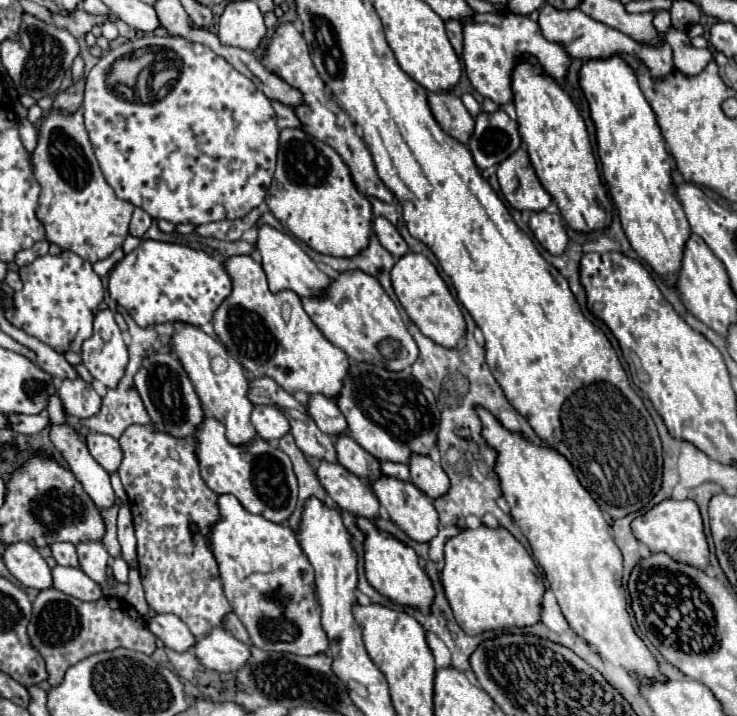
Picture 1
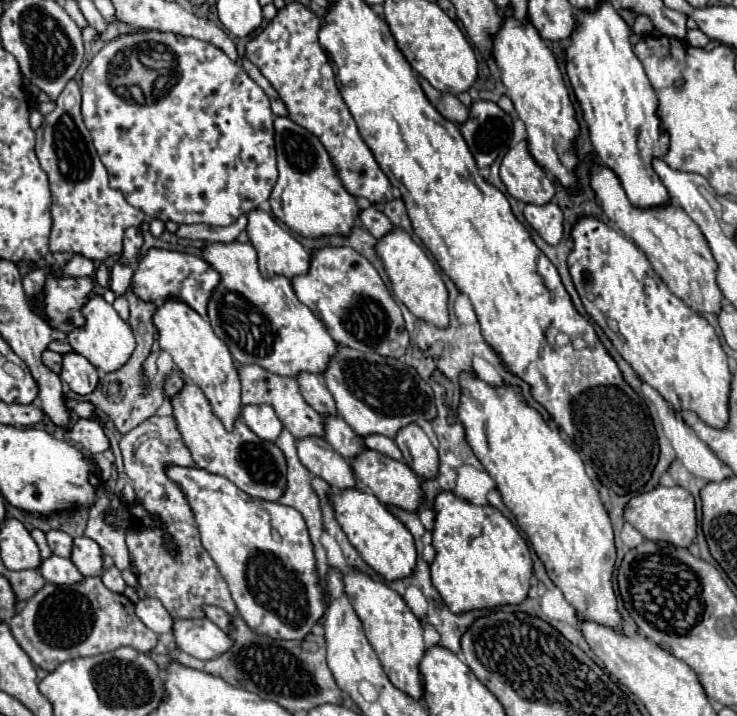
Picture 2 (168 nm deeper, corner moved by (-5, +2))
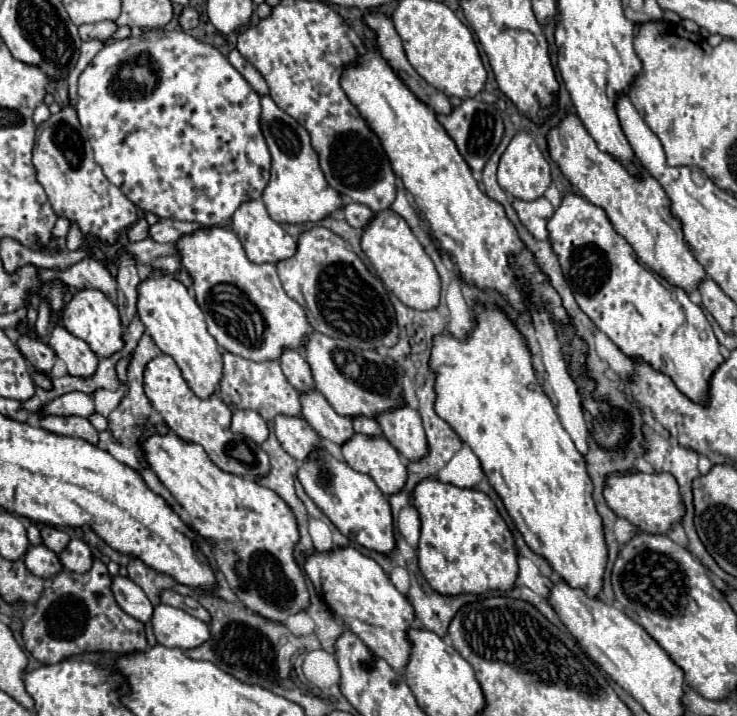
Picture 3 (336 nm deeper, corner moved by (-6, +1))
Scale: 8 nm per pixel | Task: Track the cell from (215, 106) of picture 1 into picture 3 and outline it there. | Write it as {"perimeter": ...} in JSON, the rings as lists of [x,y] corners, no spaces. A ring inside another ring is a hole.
{"perimeter":[[[147,30],[139,38],[131,36],[131,38],[121,40],[121,42],[105,44],[105,48],[91,60],[91,64],[79,76],[79,92],[77,92],[77,106],[75,108],[77,108],[77,116],[79,116],[81,126],[89,134],[89,142],[91,142],[93,152],[95,152],[95,162],[103,168],[107,180],[111,180],[111,184],[115,184],[139,210],[151,212],[159,218],[173,218],[173,220],[185,220],[185,222],[197,222],[203,226],[213,226],[213,224],[221,224],[221,222],[229,220],[241,204],[251,202],[251,200],[259,200],[263,196],[263,188],[267,186],[267,180],[271,178],[271,154],[269,154],[267,142],[263,140],[263,132],[261,132],[261,124],[259,124],[259,116],[261,116],[259,100],[261,100],[259,94],[249,86],[249,82],[211,44],[199,42],[197,38],[193,38],[191,34],[185,34],[181,30],[171,30],[171,32],[169,30]],[[141,52],[149,54],[153,70],[159,74],[159,76],[155,76],[157,82],[155,84],[123,82],[119,78],[119,70],[123,68],[123,64],[135,62],[135,58]]]}

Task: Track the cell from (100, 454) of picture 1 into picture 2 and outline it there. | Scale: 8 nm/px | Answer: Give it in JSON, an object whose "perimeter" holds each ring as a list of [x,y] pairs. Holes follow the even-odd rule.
{"perimeter":[[[78,419],[76,423],[72,423],[72,427],[64,431],[64,437],[66,441],[72,441],[74,445],[82,447],[92,455],[102,453],[110,447],[102,427],[96,421],[88,421],[88,419]]]}

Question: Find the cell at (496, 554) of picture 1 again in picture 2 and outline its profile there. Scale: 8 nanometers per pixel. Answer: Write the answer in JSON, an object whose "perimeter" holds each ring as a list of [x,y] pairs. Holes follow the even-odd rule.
{"perimeter":[[[442,491],[436,495],[434,499],[434,529],[432,529],[432,547],[436,549],[436,557],[430,563],[430,573],[432,573],[432,583],[438,589],[438,593],[442,595],[444,603],[452,609],[452,611],[472,611],[472,609],[484,609],[484,607],[498,607],[498,605],[516,605],[522,603],[528,597],[528,589],[532,585],[532,557],[528,551],[526,541],[520,537],[520,533],[514,529],[514,525],[492,505],[474,505],[470,501],[458,499],[452,491]]]}

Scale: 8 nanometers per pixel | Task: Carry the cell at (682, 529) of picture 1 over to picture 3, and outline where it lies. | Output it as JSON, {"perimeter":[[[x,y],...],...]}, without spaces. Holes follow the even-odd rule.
{"perimeter":[[[613,474],[607,478],[603,496],[617,516],[629,520],[647,534],[667,534],[683,520],[683,498],[679,496],[679,484],[675,484],[675,478],[667,474]]]}

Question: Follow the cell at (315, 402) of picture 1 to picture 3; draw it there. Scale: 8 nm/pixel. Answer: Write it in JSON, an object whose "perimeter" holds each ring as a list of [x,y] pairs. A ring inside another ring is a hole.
{"perimeter":[[[287,350],[281,356],[279,364],[283,368],[285,378],[291,382],[291,386],[295,390],[299,390],[301,394],[315,390],[315,382],[313,382],[313,376],[311,376],[311,368],[309,368],[309,364],[305,362],[305,358],[299,352]]]}

